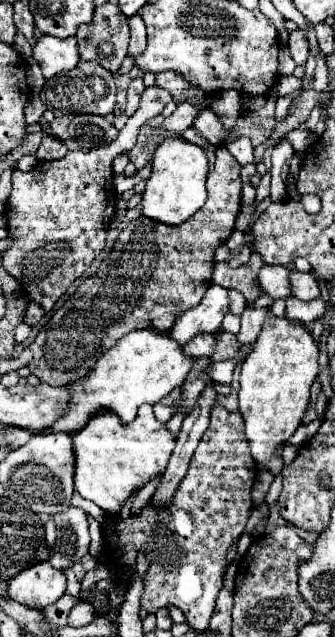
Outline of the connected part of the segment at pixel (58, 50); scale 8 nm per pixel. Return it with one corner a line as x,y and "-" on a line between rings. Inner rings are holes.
43,35
33,47
33,59
41,65
45,79
67,73
79,63
77,41
75,37
59,39
59,37

